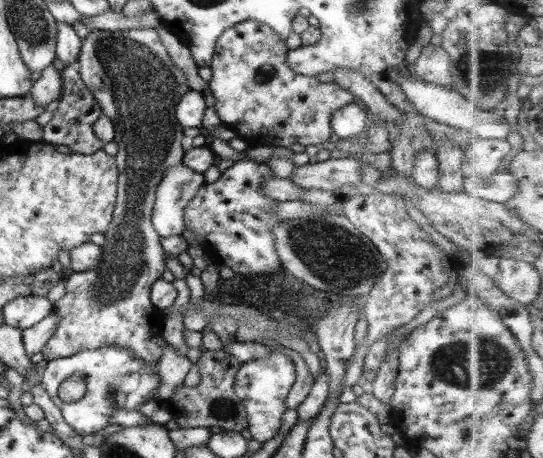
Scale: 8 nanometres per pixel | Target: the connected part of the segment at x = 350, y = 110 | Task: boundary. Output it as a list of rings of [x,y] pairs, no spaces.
[[[351,101],[331,113],[329,125],[333,135],[341,139],[348,139],[362,131],[365,121],[364,106],[360,102]]]

